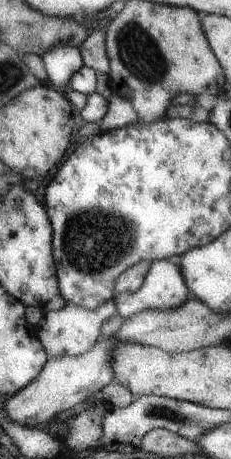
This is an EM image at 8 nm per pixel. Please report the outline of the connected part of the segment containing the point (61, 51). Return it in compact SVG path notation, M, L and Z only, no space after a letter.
M71 41L59 42L53 50L43 55L43 60L48 72L48 84L57 88L63 88L67 94L70 82L78 70L85 66L85 58L81 47Z

